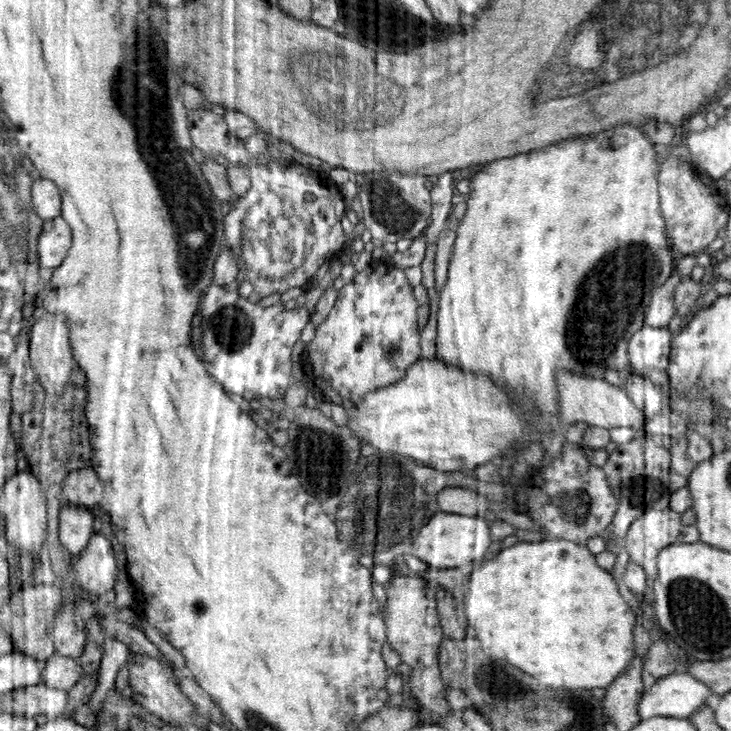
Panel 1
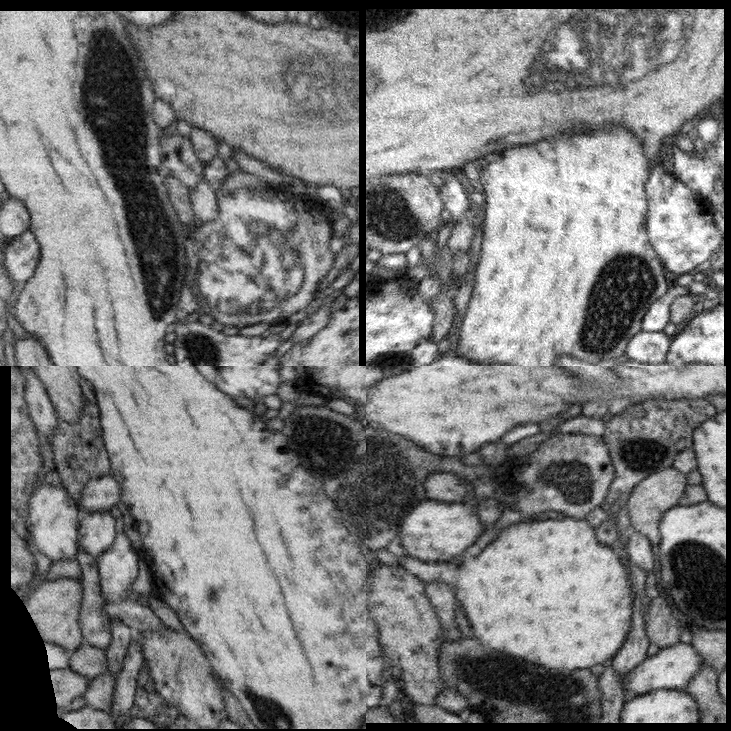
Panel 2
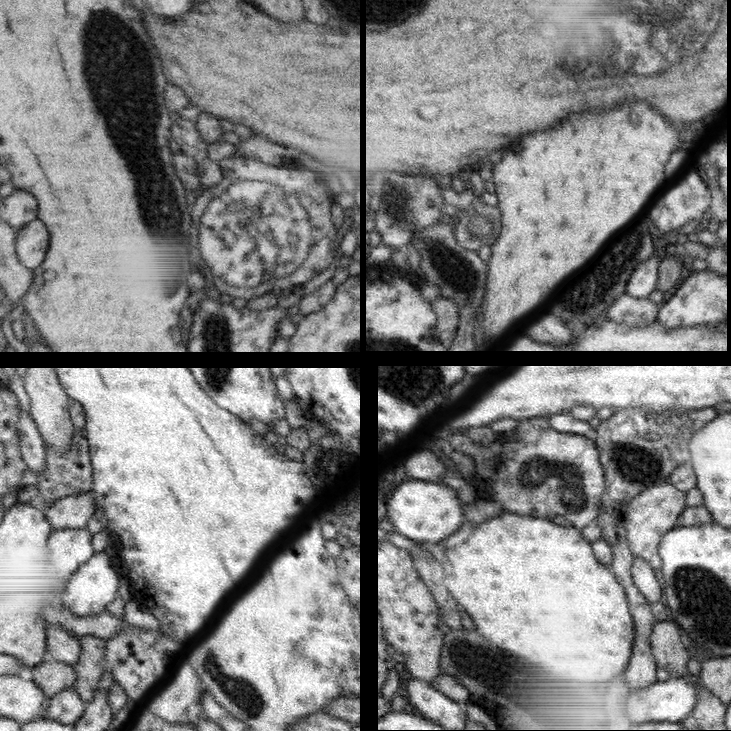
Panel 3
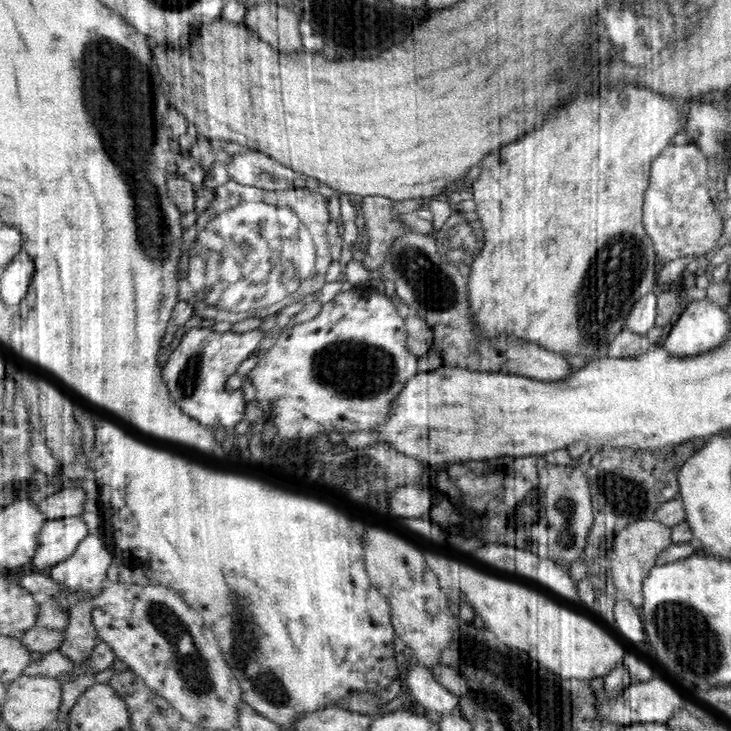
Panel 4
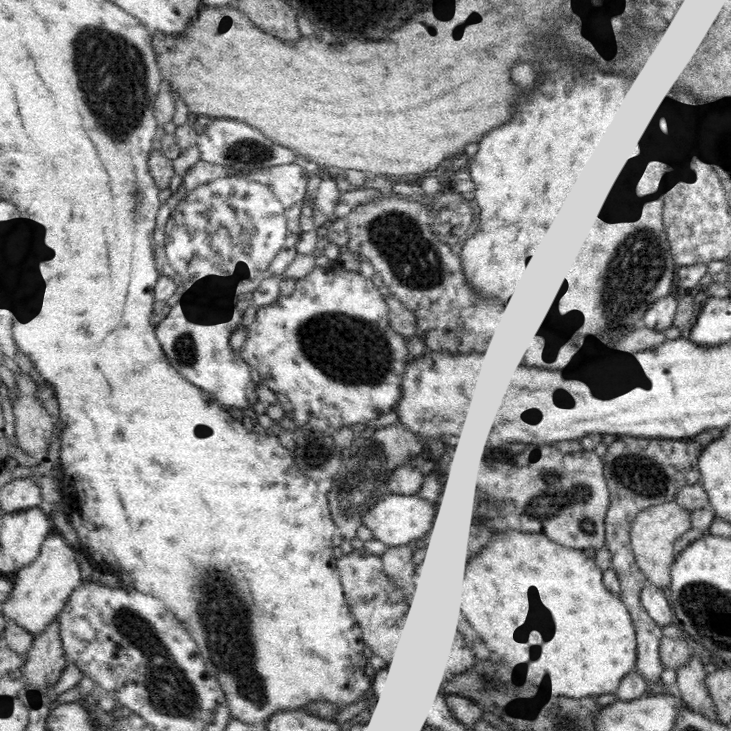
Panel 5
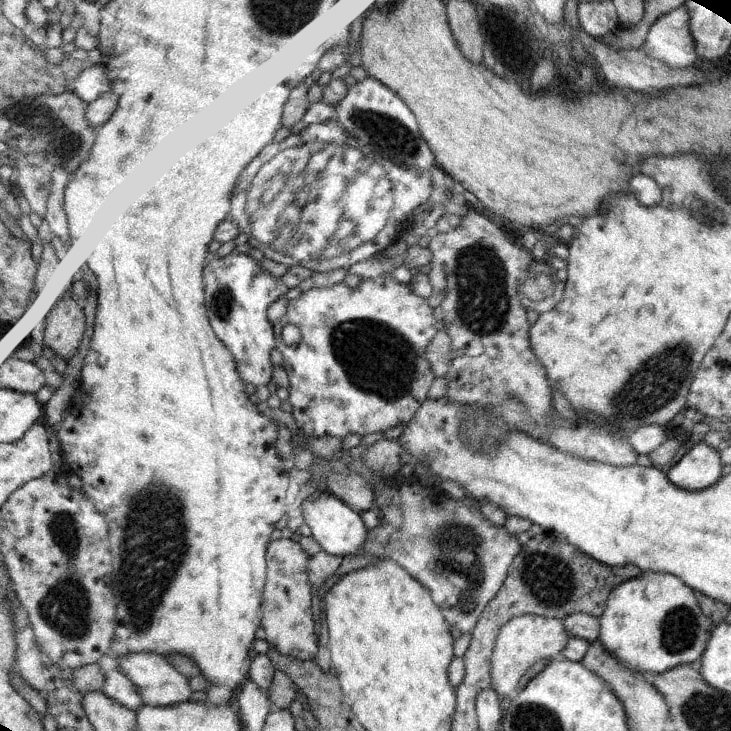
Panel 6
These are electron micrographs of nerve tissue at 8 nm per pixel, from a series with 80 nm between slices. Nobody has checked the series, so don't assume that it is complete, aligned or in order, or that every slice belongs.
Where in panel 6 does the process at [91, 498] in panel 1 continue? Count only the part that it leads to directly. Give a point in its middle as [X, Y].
[15, 376]

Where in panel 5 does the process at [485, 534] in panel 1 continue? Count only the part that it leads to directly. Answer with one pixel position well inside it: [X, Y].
[400, 521]

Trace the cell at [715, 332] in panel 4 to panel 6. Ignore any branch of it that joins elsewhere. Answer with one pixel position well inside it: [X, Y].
[698, 467]

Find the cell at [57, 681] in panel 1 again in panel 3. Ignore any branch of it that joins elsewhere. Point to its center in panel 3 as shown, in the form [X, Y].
[51, 677]

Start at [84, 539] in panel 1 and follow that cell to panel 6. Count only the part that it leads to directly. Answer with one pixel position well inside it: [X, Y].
[5, 418]

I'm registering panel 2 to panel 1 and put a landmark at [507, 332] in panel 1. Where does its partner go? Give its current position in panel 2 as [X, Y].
[529, 337]

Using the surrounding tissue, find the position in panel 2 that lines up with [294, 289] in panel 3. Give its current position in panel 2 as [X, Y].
[281, 322]

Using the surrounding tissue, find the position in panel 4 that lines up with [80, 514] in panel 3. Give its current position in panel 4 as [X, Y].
[79, 501]

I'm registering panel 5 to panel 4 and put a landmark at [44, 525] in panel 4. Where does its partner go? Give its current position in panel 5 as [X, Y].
[10, 515]

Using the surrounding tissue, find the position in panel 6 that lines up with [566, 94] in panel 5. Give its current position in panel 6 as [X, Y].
[686, 228]

